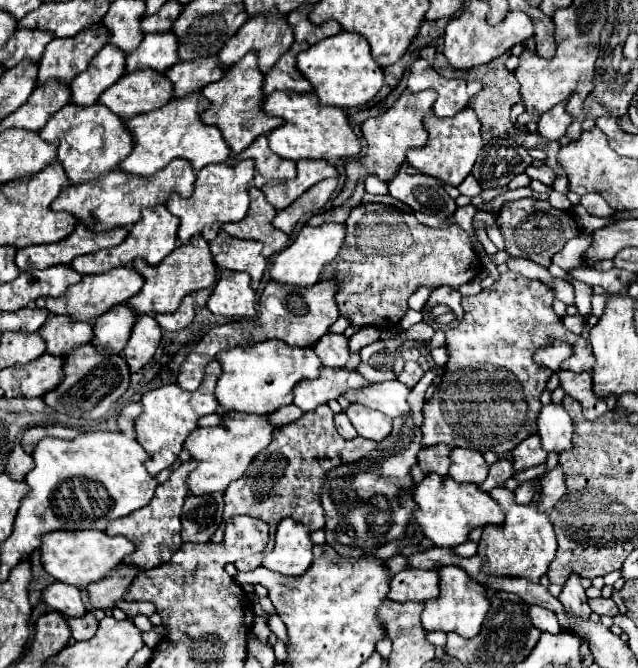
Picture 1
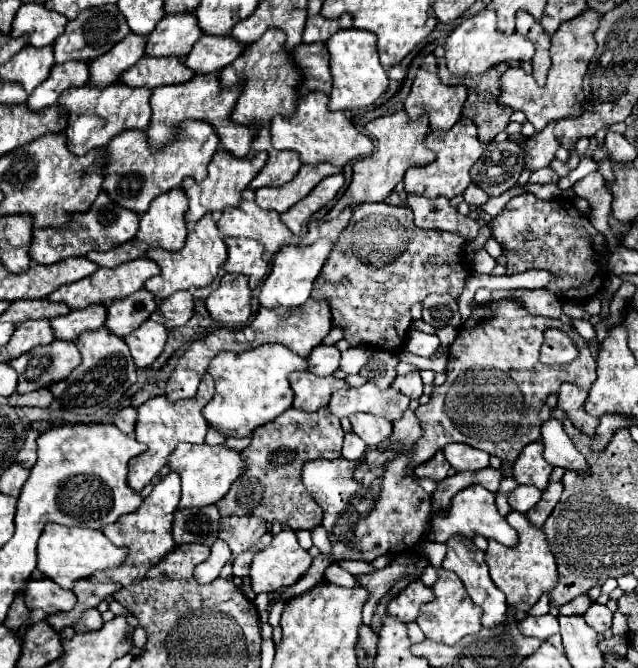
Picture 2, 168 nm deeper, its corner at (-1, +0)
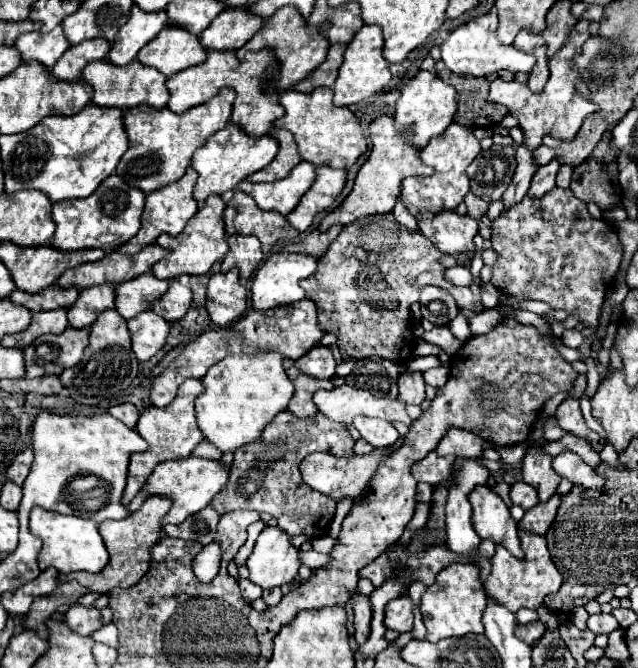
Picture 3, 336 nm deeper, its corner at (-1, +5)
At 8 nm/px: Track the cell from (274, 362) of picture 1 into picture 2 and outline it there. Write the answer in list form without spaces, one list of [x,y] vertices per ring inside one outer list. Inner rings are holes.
[[[263,344],[249,352],[221,352],[209,364],[209,374],[215,380],[215,396],[203,408],[209,426],[221,430],[225,436],[247,436],[257,426],[275,420],[293,404],[289,374],[307,370],[307,360],[293,354],[281,344]]]

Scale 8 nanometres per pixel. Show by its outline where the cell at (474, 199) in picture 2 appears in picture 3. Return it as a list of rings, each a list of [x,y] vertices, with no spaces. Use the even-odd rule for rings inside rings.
[[[467,193],[465,205],[467,205],[467,215],[473,217],[475,221],[479,221],[487,213],[487,207],[489,207],[489,203],[485,203],[481,197],[475,197],[473,193]]]

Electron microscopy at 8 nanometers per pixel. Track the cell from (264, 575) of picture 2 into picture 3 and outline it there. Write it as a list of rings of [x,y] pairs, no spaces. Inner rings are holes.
[[[265,527],[261,531],[257,545],[247,559],[249,579],[263,589],[291,583],[299,567],[299,551],[291,545],[289,535],[277,527]]]

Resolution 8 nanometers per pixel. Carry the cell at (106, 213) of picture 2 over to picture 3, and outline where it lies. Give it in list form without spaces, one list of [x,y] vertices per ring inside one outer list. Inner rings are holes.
[[[111,175],[87,199],[53,203],[53,219],[57,223],[57,231],[51,239],[51,245],[61,251],[99,247],[111,253],[119,249],[119,245],[127,243],[131,237],[137,235],[141,227],[143,207],[145,207],[145,195],[141,193],[141,189],[133,189],[131,185],[125,185],[121,177]]]

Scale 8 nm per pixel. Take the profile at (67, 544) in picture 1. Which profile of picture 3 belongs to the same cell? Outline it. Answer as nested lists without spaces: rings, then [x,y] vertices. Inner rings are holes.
[[[33,507],[29,525],[31,533],[43,541],[43,549],[37,557],[41,569],[55,567],[59,573],[75,573],[75,571],[99,573],[109,561],[109,553],[105,549],[105,543],[99,535],[95,521],[73,515],[59,515],[41,507]]]

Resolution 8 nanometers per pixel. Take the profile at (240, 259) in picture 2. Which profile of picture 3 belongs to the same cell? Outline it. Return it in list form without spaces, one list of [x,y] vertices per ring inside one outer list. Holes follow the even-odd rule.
[[[229,235],[227,243],[229,243],[229,253],[221,263],[221,271],[237,267],[241,283],[247,285],[263,261],[261,243],[257,241],[257,237],[245,237],[245,235]]]

